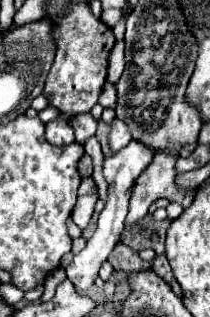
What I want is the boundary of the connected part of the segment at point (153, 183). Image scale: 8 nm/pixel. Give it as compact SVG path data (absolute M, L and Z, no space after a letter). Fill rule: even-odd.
M156 154L152 162L137 178L130 198L130 208L126 216L126 228L138 224L146 214L154 200L168 198L170 202L180 202L184 208L190 206L194 192L182 192L174 186L174 162L177 157Z

